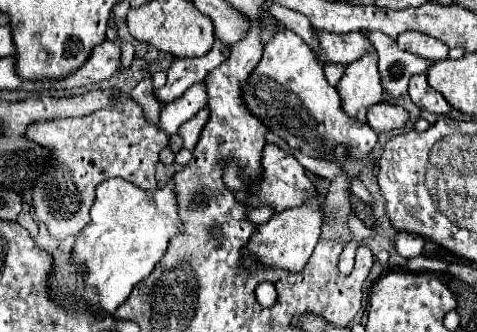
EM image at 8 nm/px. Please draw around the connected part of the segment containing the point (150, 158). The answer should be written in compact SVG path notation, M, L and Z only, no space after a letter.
M121 94L115 104L111 104L109 108L101 108L89 116L81 116L81 118L57 118L57 120L47 120L47 122L33 122L29 126L29 130L25 130L25 136L47 148L49 156L45 158L45 174L43 178L37 182L37 186L33 188L33 198L31 204L35 208L37 220L41 224L47 226L47 232L57 238L69 238L69 236L77 236L87 224L89 224L89 210L93 206L95 200L95 186L103 180L109 178L123 178L127 182L133 182L135 186L143 188L143 190L153 190L157 188L157 180L155 180L155 166L159 162L159 152L167 146L169 136L165 136L165 132L161 132L161 128L157 128L157 124L151 124L145 118L143 108L127 94Z

